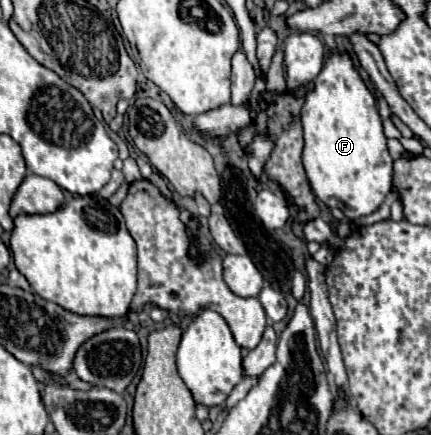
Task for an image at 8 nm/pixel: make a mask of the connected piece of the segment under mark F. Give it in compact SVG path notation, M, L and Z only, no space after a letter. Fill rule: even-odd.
M330 52L330 56L324 60L324 66L314 80L314 88L306 92L300 120L304 128L304 168L316 198L330 208L340 208L350 220L372 214L390 194L392 158L386 148L386 136L382 132L376 98L368 90L366 82L360 78L348 52Z

